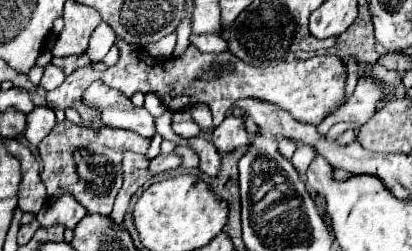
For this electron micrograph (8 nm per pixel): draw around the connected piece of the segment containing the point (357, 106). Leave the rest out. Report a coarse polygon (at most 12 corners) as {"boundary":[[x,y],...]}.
{"boundary":[[370,77],[320,123],[318,133],[340,121],[364,125],[384,105],[386,91]]}

